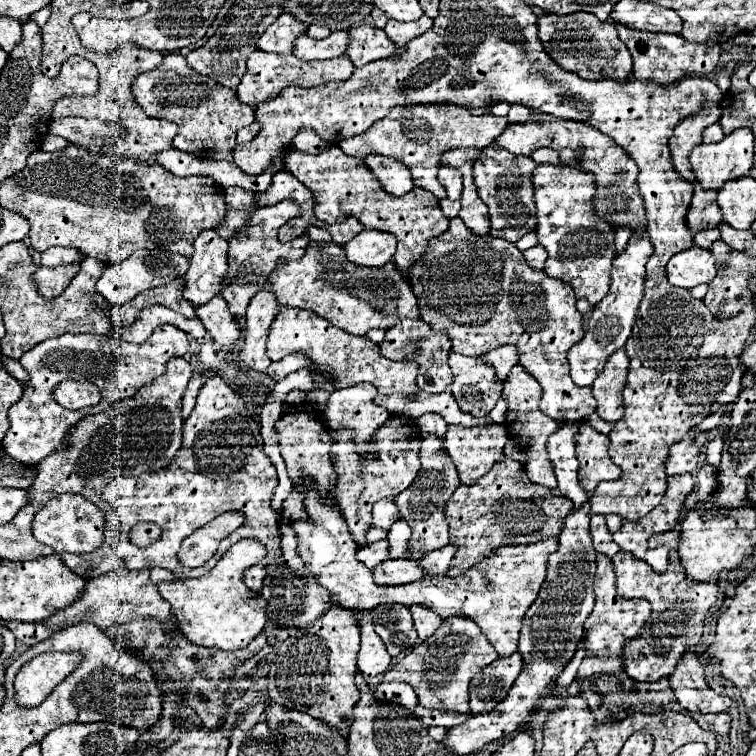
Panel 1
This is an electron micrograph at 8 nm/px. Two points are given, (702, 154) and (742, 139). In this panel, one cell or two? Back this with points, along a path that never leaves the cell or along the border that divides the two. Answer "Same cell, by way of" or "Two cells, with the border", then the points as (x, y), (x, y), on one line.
Same cell, by way of (722, 149)

